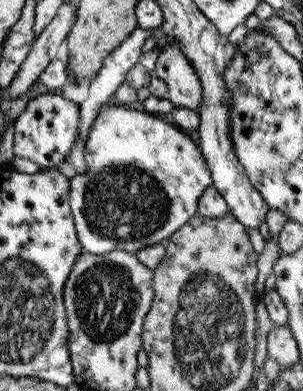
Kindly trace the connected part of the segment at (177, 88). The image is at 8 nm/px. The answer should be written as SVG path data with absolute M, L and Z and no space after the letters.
M170 41L156 57L152 75L165 83L167 99L173 106L194 110L201 102L201 85L189 60L179 48Z

